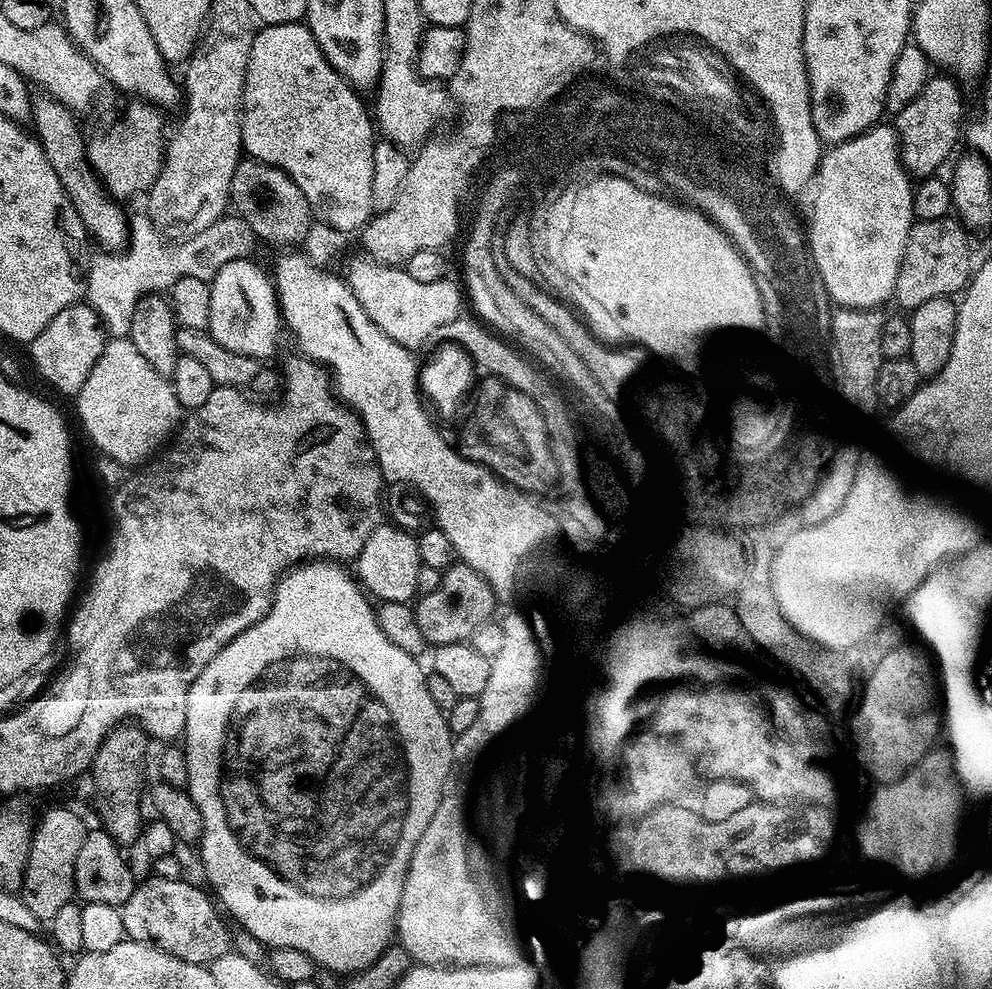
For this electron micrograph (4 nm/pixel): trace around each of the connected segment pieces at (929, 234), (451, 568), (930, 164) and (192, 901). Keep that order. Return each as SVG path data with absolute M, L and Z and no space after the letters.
M952 214L940 218L930 218L929 220L917 219L913 223L906 242L902 266L898 270L898 278L896 279L895 295L897 297L900 296L902 303L908 304L907 306L915 306L926 302L926 298L952 294L955 293L955 288L960 290L967 285L974 271L974 260L972 264L972 240L968 235L970 235L969 229Z
M453 562L439 573L436 588L423 593L415 601L414 613L418 630L432 646L463 641L470 626L493 611L492 600L494 601L492 588L469 564Z
M929 75L926 86L922 86L922 94L918 94L918 98L910 102L910 106L894 116L894 127L896 135L900 137L904 166L916 178L933 175L939 169L936 167L955 150L956 143L959 140L961 143L962 140L962 125L965 123L964 96L951 75L942 75L946 76Z
M155 874L149 876L149 880L141 879L137 883L128 901L120 908L127 939L174 954L174 958L182 958L182 962L205 966L229 952L233 947L233 935L224 926L217 903L203 887L200 889L191 884L187 878L175 880Z

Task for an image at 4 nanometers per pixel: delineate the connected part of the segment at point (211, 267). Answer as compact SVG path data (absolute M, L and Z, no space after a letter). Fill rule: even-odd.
M146 212L132 214L129 217L129 237L127 245L118 252L95 251L85 265L85 299L100 316L105 326L105 331L115 338L125 338L129 334L131 319L134 316L134 306L144 295L156 294L170 290L179 277L192 277L211 283L217 273L228 261L249 259L257 247L257 240L246 225L244 219L235 214L225 214L217 222L212 222L204 230L196 234L185 236L179 241L167 239L163 232L158 231L153 220Z

